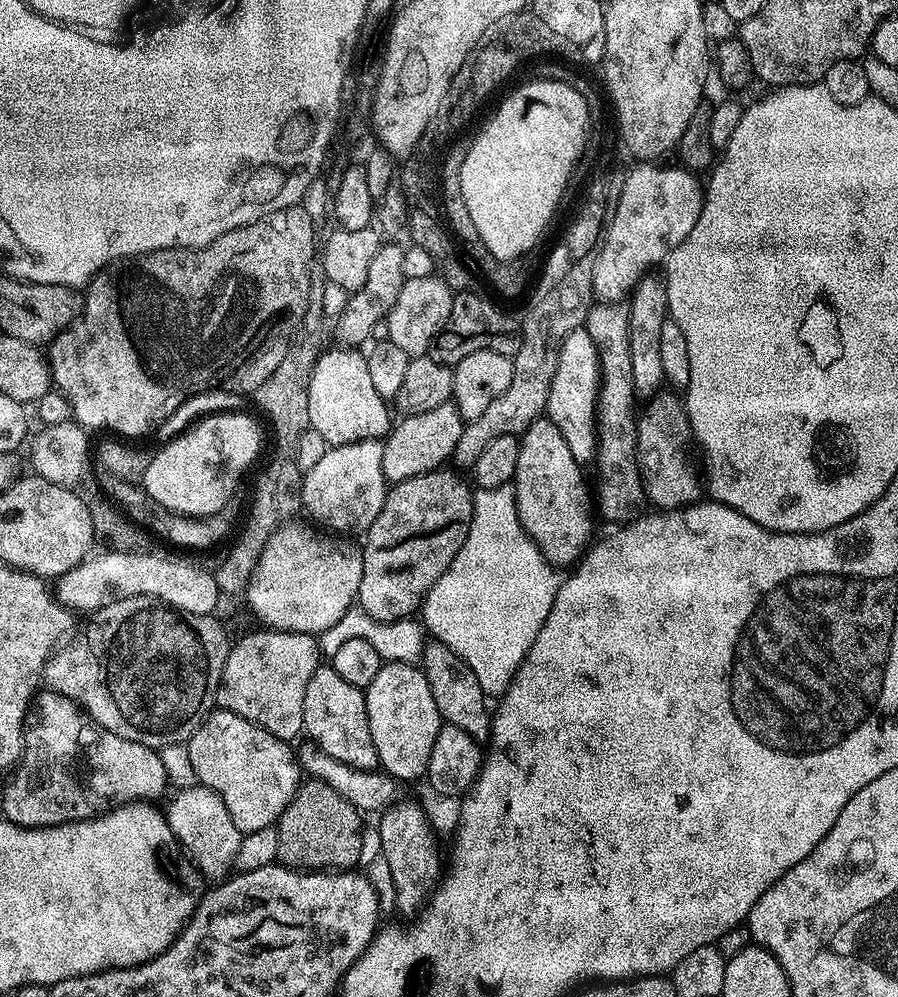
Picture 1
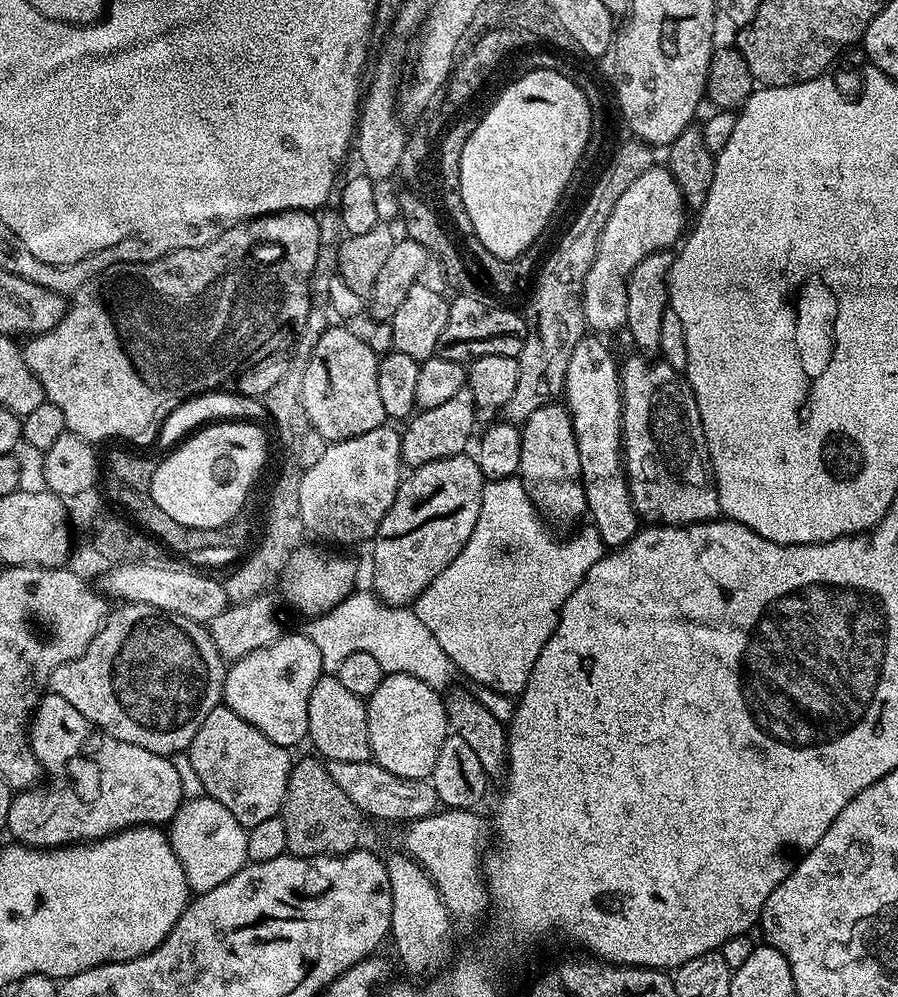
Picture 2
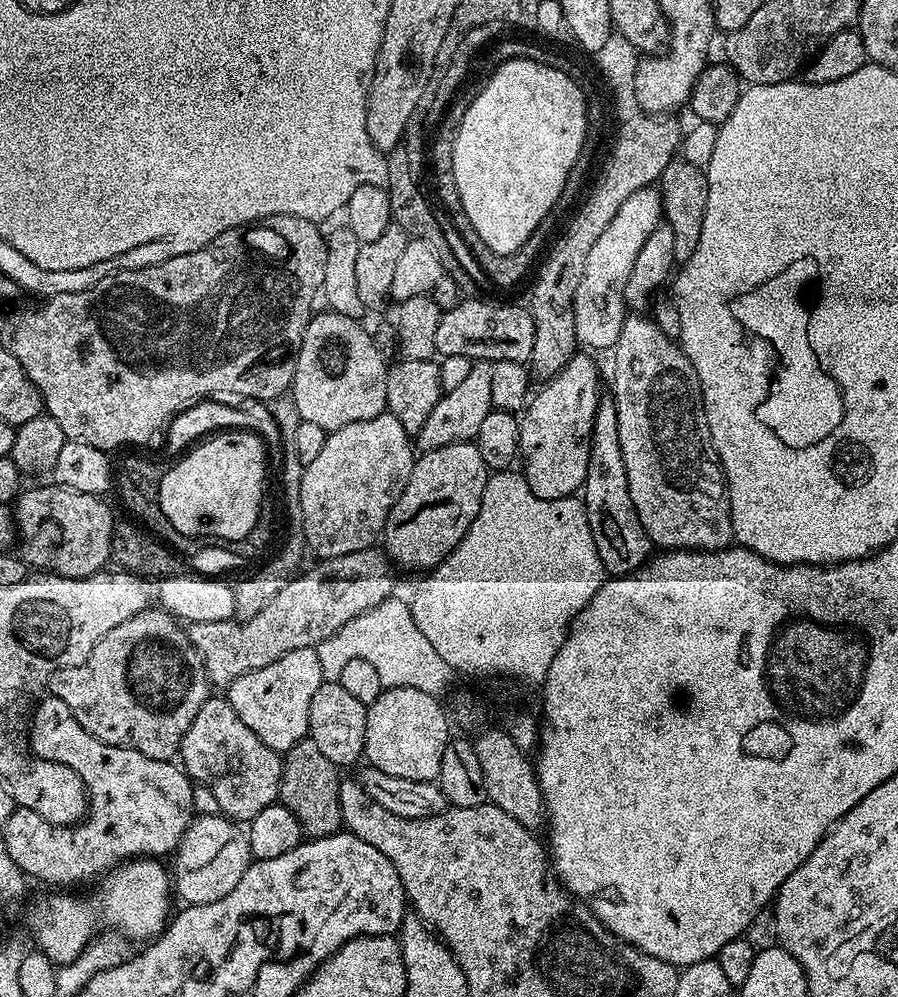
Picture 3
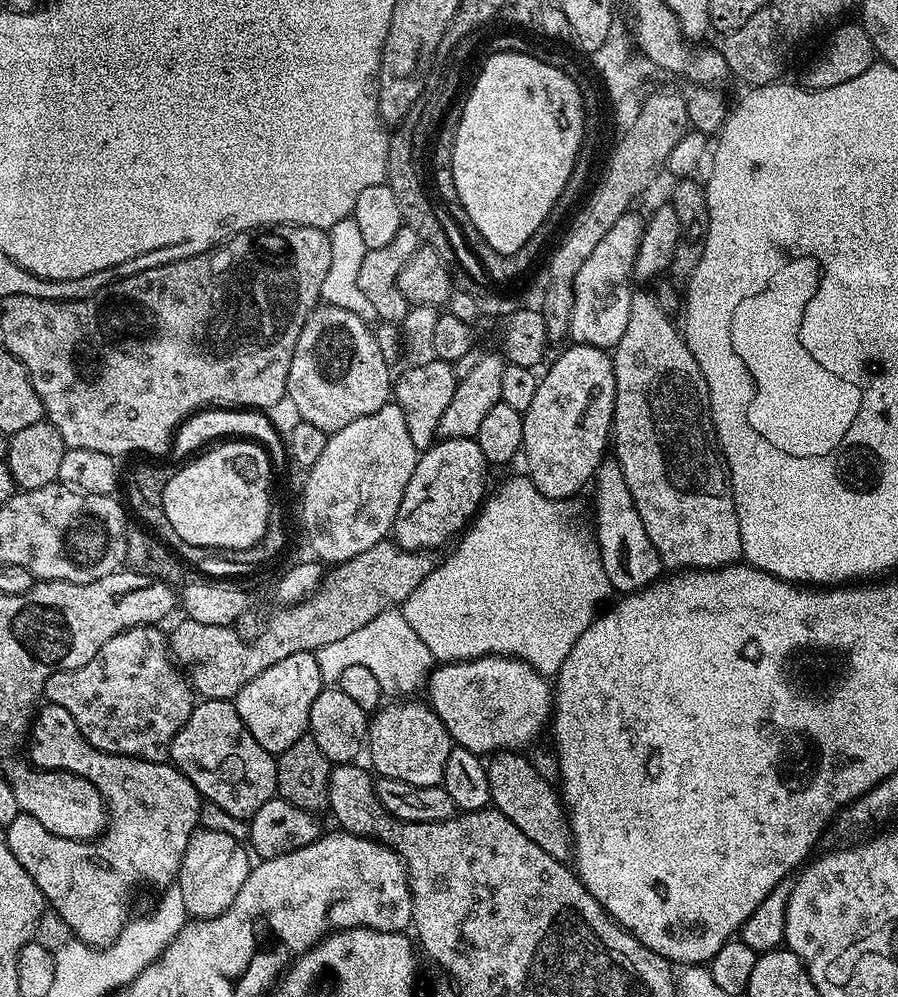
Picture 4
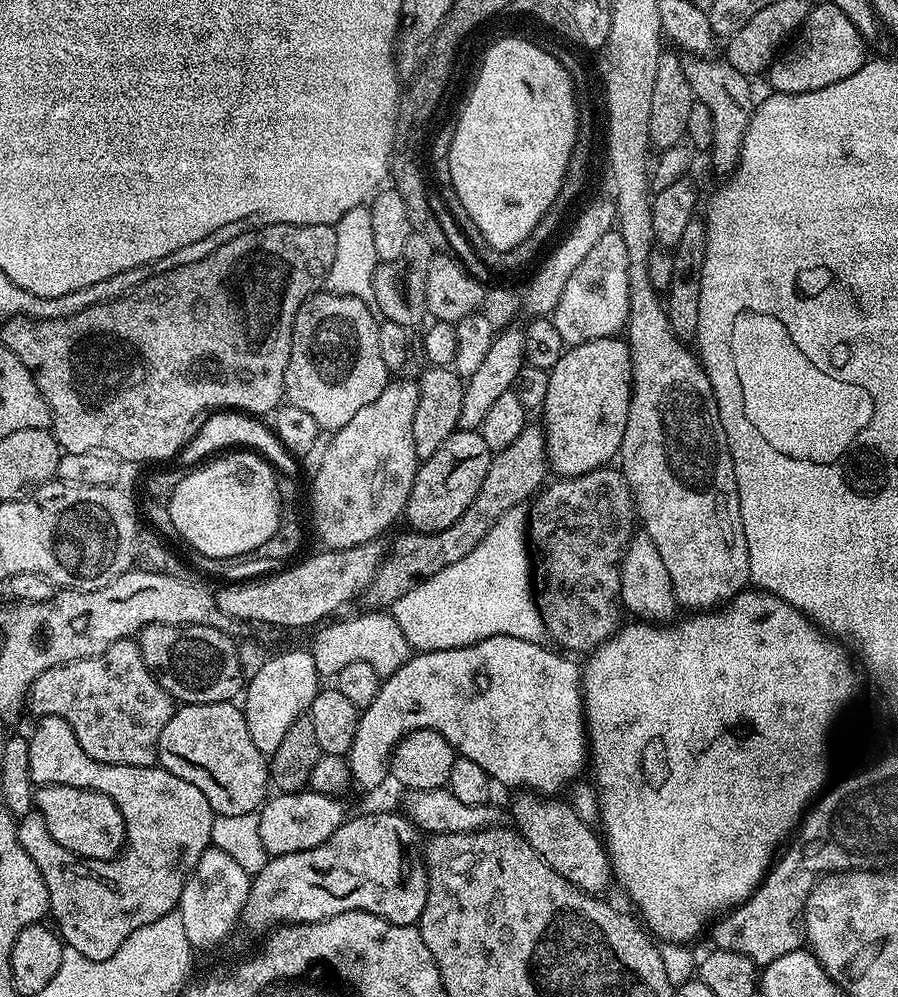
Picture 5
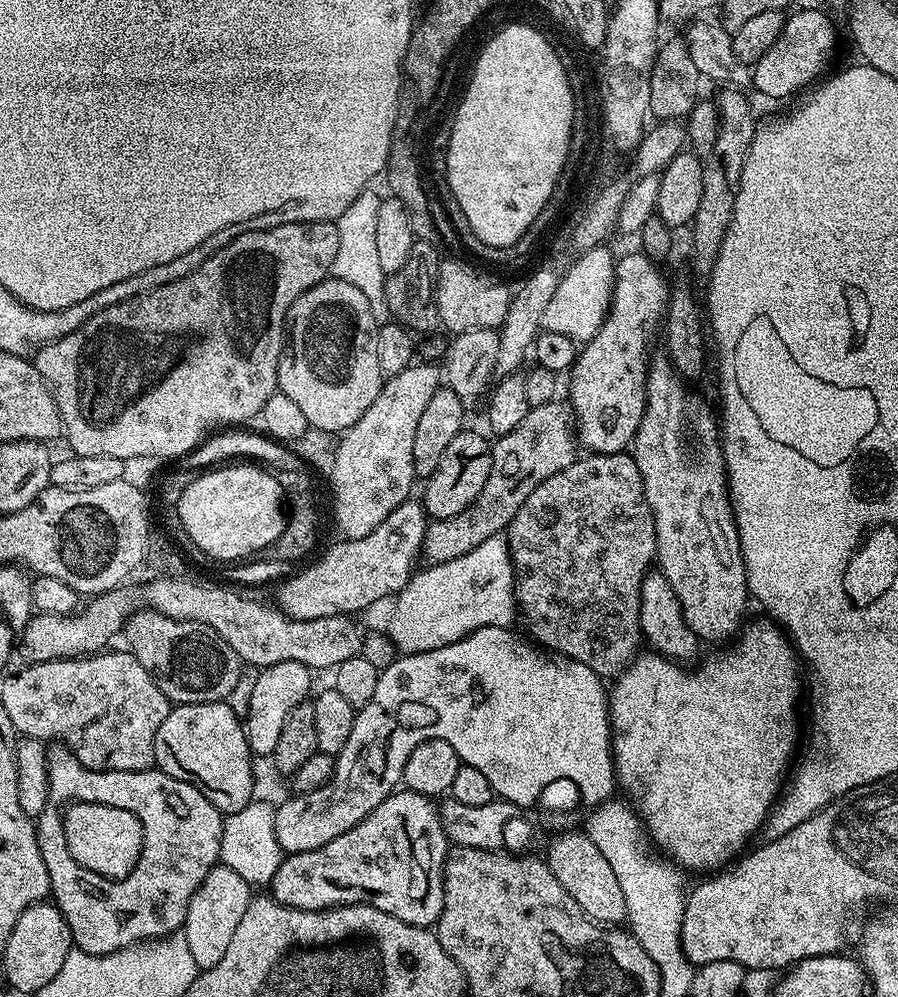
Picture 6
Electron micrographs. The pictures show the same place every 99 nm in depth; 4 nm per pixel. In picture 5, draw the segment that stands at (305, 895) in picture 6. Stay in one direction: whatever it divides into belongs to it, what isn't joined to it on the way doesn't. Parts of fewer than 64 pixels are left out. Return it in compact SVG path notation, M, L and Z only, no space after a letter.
M376 812L373 816L345 819L344 824L322 842L322 846L271 857L268 865L252 876L243 923L267 929L282 924L313 924L347 912L369 912L391 924L415 925L426 906L428 870L422 859L421 841L416 841L417 829L407 816L396 812Z

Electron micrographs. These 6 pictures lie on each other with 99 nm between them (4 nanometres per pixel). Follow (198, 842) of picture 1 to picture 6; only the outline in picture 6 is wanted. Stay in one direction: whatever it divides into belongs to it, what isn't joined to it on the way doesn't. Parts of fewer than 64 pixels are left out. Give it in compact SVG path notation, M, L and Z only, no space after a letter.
M217 863L210 874L206 874L202 886L198 886L198 890L190 898L182 929L186 946L190 946L190 954L197 969L213 968L218 966L218 962L222 962L234 929L238 922L242 922L242 914L246 914L246 906L252 901L253 895L249 884L224 864Z

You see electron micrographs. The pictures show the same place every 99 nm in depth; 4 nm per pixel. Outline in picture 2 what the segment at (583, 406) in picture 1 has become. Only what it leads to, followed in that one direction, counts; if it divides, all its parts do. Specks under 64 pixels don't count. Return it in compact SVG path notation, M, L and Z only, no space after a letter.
M596 334L585 335L578 342L566 370L562 393L578 442L580 477L584 480L584 493L588 503L587 515L598 530L605 549L620 548L638 531L636 507L628 493L628 478L622 459L622 425L620 413L624 404L620 400L620 370L618 360Z

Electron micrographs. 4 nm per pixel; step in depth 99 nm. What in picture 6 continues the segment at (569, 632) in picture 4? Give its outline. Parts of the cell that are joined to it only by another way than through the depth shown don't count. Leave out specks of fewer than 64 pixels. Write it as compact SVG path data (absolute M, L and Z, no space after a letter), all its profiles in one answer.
M503 535L486 538L486 542L474 546L470 554L454 558L454 562L442 562L422 568L391 601L392 613L388 616L386 635L401 653L429 652L458 642L480 628L507 628L513 623L512 619L517 619L516 579L512 573L512 555L508 553L508 541Z

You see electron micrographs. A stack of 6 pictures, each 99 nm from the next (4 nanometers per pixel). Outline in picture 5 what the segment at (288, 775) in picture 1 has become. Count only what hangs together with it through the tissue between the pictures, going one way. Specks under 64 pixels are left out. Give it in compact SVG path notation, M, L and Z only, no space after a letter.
M235 703L177 707L170 722L166 722L166 730L162 730L162 738L158 738L156 754L159 767L206 794L206 802L210 802L215 815L256 812L269 795L269 761L254 746L244 713Z

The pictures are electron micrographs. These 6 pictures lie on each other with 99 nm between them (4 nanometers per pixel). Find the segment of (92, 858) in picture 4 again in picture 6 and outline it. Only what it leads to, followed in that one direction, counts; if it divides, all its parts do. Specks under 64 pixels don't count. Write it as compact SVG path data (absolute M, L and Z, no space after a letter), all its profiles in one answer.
M56 742L47 749L48 753L48 785L53 801L75 802L89 800L106 806L118 806L122 810L130 810L138 822L142 822L144 831L144 849L134 866L134 870L124 880L107 880L102 874L94 874L94 870L86 870L70 854L66 846L64 822L59 811L49 811L43 816L35 817L36 845L42 854L42 862L46 862L46 874L50 874L50 893L56 908L66 918L66 926L70 926L73 945L79 951L91 956L105 956L128 948L146 940L159 940L179 933L184 927L186 910L190 898L202 886L206 874L216 867L220 859L222 846L222 826L224 816L194 786L174 778L170 774L153 770L151 772L99 772L90 770L78 762L69 748Z

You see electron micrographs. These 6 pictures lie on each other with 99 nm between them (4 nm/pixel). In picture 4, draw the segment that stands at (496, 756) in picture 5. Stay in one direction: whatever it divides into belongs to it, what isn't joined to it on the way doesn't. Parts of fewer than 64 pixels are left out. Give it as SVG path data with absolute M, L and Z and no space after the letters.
M479 656L473 660L458 660L455 662L444 662L439 666L433 667L430 675L426 680L426 689L428 688L427 699L430 701L430 707L438 714L438 718L442 718L442 722L448 728L448 733L452 735L453 741L459 747L470 750L477 754L504 754L509 750L524 750L524 747L539 734L545 731L546 725L549 723L550 717L554 712L554 688L551 683L538 670L534 670L531 664L527 664L524 660L517 660L514 656Z

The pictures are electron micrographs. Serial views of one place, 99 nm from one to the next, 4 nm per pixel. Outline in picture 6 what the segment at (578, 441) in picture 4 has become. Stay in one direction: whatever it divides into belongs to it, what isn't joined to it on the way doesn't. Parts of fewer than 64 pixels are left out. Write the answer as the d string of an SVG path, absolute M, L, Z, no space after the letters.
M635 250L629 256L619 257L616 260L616 285L612 291L612 304L608 307L608 316L604 320L603 326L598 330L598 334L594 334L594 338L587 341L579 349L576 357L576 363L570 369L570 377L572 381L568 384L567 403L570 405L574 417L574 431L578 437L579 443L584 444L589 453L592 454L614 454L615 452L623 452L632 443L632 439L636 436L638 426L642 422L642 414L646 406L646 382L648 381L648 366L650 363L650 355L648 356L648 328L659 329L661 327L665 313L668 311L668 293L670 291L670 280L660 273L661 265L657 261L652 260L649 256L644 255L643 251Z

